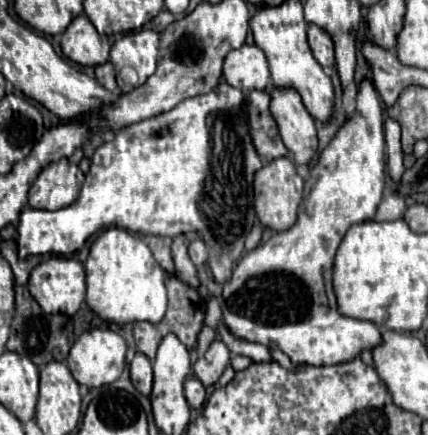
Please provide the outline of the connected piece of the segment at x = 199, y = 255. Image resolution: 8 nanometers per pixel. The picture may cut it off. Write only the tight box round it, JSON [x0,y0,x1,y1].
[188,239,208,267]

